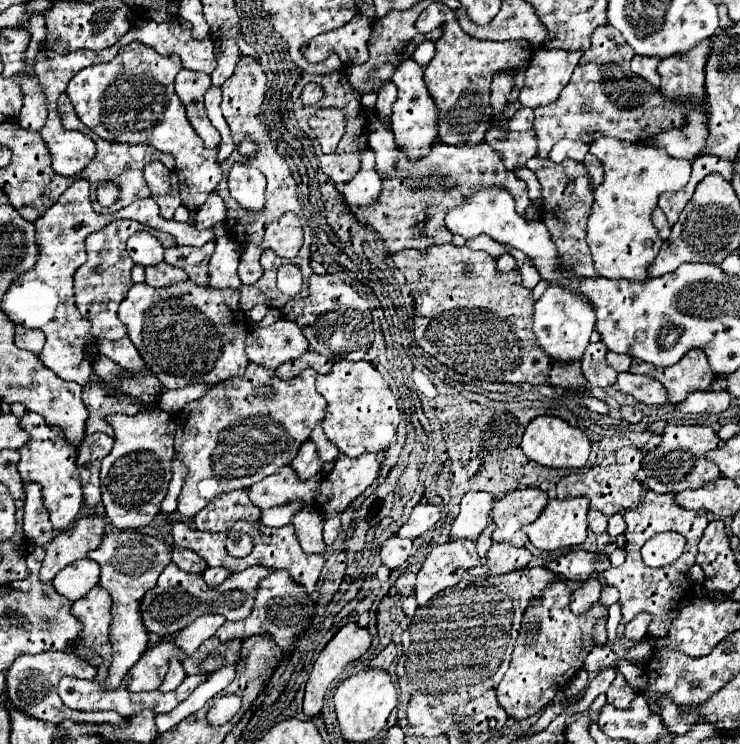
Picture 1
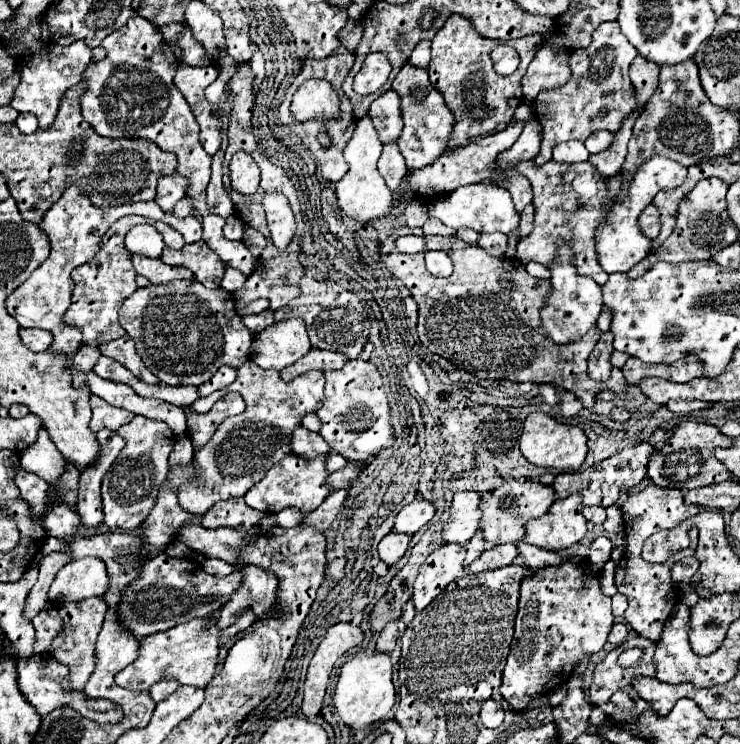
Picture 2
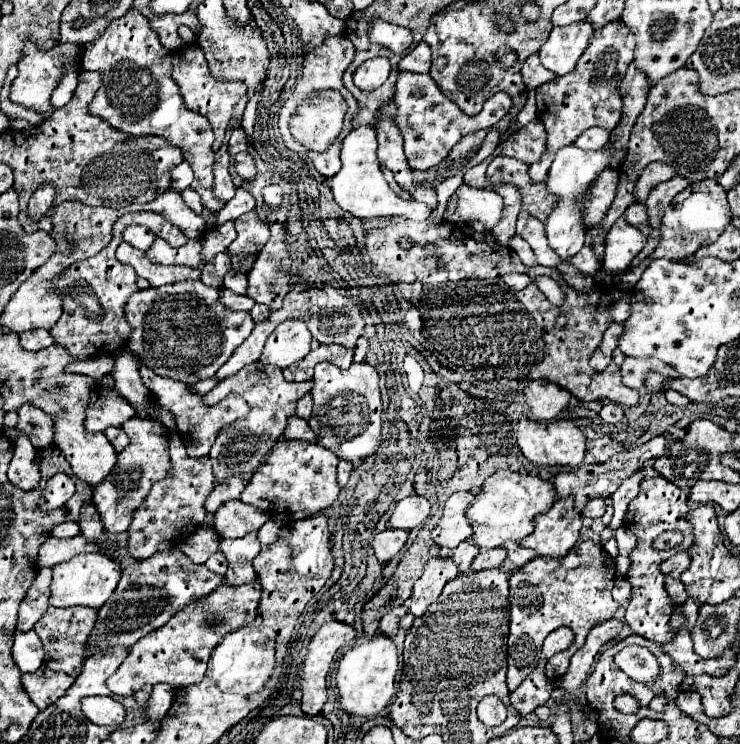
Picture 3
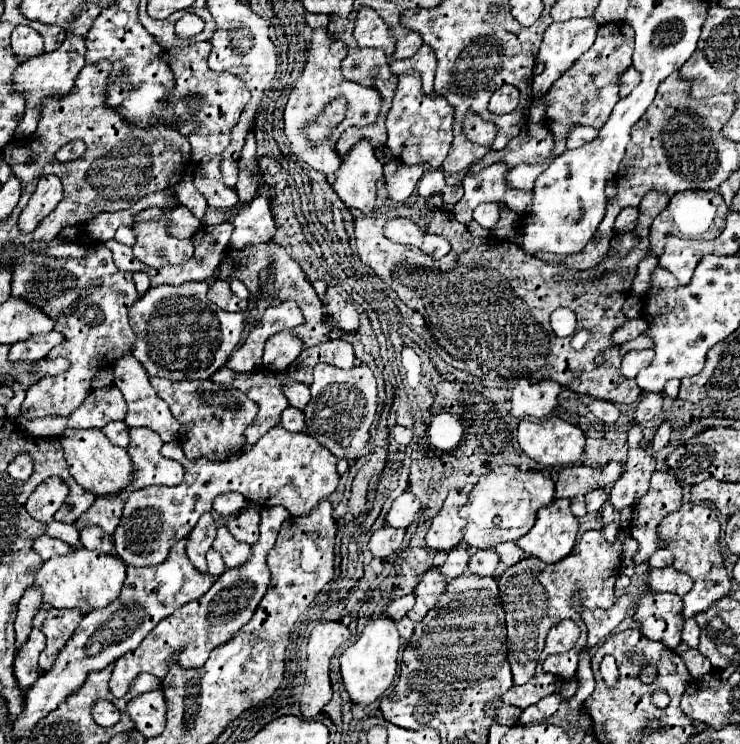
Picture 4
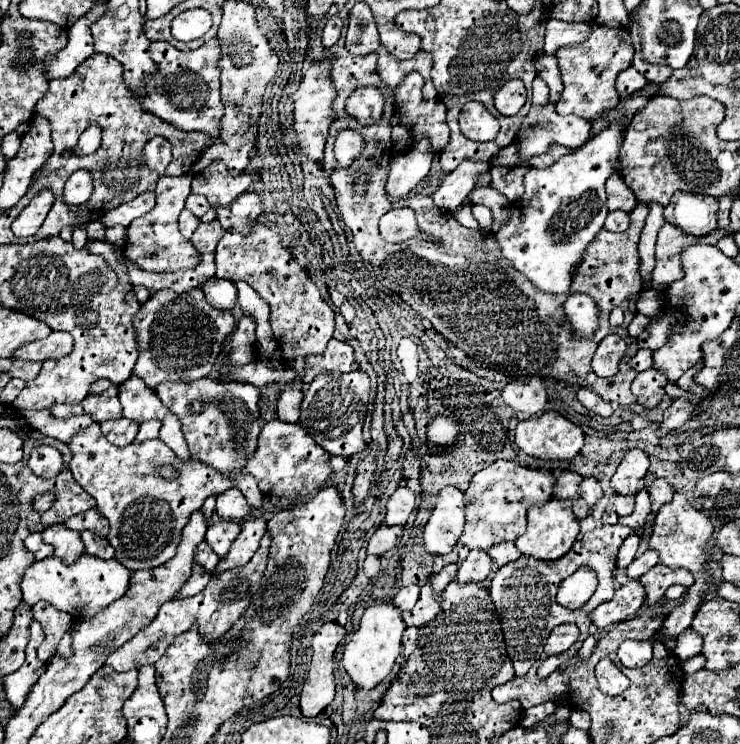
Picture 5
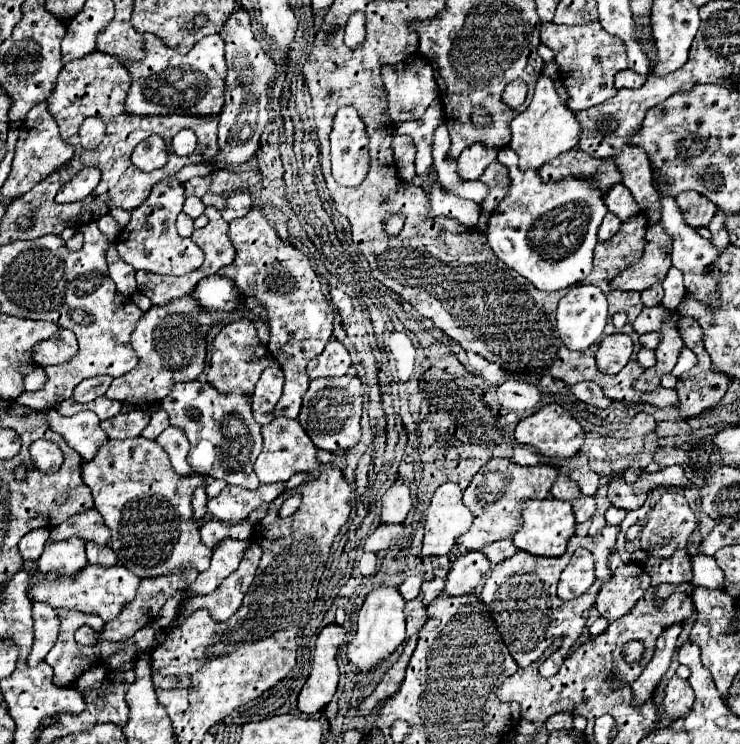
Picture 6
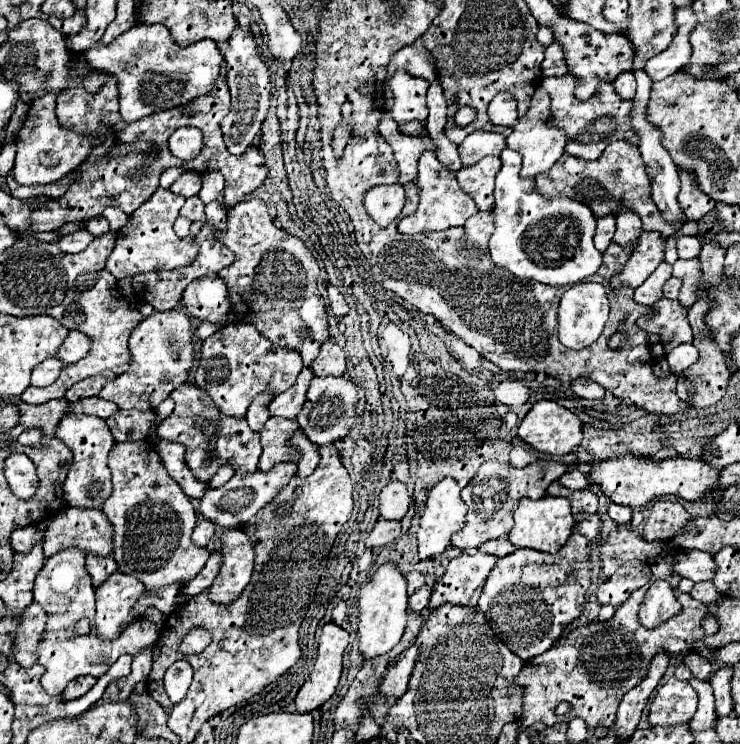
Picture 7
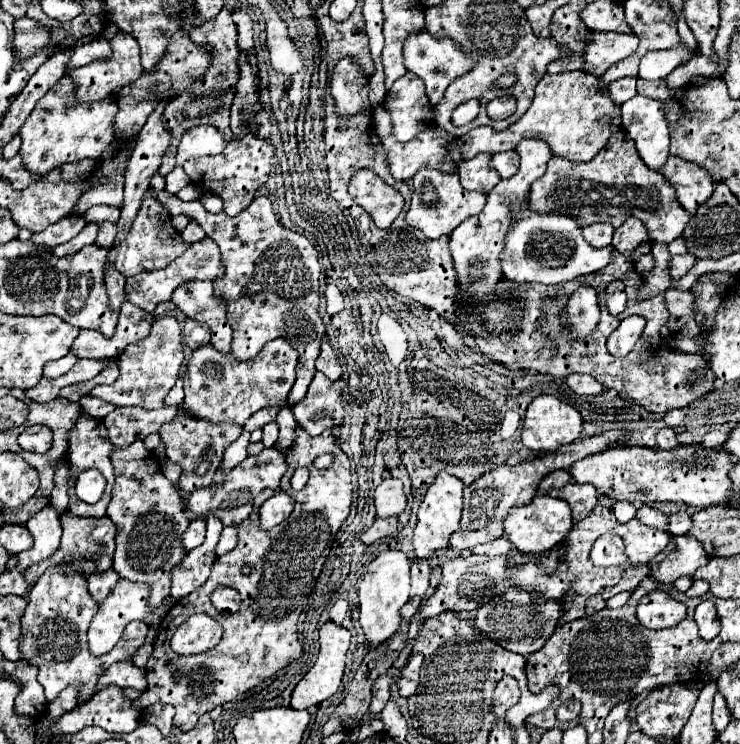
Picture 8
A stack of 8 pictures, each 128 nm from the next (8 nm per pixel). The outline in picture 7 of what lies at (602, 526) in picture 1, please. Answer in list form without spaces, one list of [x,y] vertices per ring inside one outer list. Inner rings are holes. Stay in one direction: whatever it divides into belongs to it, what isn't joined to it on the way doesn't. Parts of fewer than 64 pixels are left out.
[[[570,468],[566,474],[562,474],[558,478],[560,484],[564,484],[566,488],[572,488],[572,490],[584,490],[584,488],[590,488],[590,480],[584,472],[580,472],[578,468]]]

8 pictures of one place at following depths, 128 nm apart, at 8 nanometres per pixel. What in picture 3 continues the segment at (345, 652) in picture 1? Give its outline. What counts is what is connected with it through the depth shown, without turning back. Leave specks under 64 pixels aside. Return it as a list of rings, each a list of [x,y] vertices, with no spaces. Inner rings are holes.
[[[326,622],[316,636],[312,638],[308,646],[308,656],[304,662],[304,674],[302,674],[302,712],[306,716],[320,714],[326,698],[326,676],[330,662],[334,660],[336,652],[342,646],[352,644],[356,638],[356,630],[344,622]]]

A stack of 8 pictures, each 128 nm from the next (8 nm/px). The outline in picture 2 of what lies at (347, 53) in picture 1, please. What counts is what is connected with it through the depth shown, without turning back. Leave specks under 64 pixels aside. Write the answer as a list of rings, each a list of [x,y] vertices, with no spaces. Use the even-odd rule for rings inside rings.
[[[348,20],[346,26],[338,32],[338,40],[342,42],[342,46],[350,52],[350,54],[356,54],[356,48],[360,44],[360,38],[362,38],[362,24],[358,20]]]

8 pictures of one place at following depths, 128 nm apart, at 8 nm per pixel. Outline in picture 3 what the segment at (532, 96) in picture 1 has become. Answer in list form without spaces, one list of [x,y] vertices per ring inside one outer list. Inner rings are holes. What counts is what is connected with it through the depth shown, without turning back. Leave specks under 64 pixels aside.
[[[532,54],[522,66],[522,80],[524,80],[528,90],[536,90],[538,86],[542,86],[542,84],[546,84],[546,82],[550,82],[554,78],[558,78],[558,76],[542,66],[538,54]]]

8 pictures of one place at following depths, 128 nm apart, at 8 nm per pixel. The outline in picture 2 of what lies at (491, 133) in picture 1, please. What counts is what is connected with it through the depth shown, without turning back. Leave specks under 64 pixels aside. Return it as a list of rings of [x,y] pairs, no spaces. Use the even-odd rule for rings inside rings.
[[[536,120],[528,122],[524,126],[524,132],[520,134],[518,142],[512,148],[508,148],[506,152],[500,154],[500,158],[498,158],[500,170],[514,172],[516,170],[516,162],[536,158],[536,154],[540,152],[540,136],[542,136],[542,126]],[[508,174],[508,180],[492,180],[488,179],[485,181],[491,181],[500,186],[506,186],[506,190],[512,194],[512,200],[514,200],[514,206],[518,212],[522,212],[522,208],[526,204],[532,202],[532,190],[530,190],[530,182],[526,176],[522,174]]]

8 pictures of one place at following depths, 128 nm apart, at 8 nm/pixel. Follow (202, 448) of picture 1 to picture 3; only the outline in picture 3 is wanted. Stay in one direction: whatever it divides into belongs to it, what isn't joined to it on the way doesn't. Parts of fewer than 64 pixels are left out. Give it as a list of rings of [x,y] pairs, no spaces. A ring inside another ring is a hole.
[[[256,362],[256,364],[244,366],[238,374],[234,374],[232,378],[226,378],[226,382],[216,384],[202,398],[204,404],[212,406],[220,398],[226,398],[228,394],[240,394],[250,406],[250,412],[244,418],[234,420],[230,426],[224,426],[224,430],[220,430],[220,434],[218,434],[210,454],[208,454],[208,458],[212,462],[212,468],[214,468],[216,486],[214,486],[214,490],[210,492],[210,496],[204,502],[204,510],[206,512],[216,512],[224,502],[240,498],[240,494],[246,488],[246,484],[250,482],[256,466],[260,466],[262,458],[264,460],[268,458],[272,446],[284,434],[288,418],[296,414],[296,402],[302,396],[310,394],[312,386],[314,386],[312,380],[286,382],[280,368],[276,368],[272,364]]]

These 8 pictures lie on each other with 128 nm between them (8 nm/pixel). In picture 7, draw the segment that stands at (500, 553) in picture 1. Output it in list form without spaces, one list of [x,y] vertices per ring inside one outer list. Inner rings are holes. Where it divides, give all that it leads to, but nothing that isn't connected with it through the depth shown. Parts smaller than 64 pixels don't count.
[[[464,552],[458,558],[452,558],[444,576],[436,582],[428,610],[450,602],[450,604],[468,604],[472,592],[484,586],[496,558],[482,552]]]

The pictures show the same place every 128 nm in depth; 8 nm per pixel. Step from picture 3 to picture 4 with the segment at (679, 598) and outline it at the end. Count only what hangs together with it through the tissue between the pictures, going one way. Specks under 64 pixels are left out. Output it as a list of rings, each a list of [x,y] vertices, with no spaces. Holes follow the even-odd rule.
[[[662,568],[662,570],[648,570],[640,576],[650,590],[654,592],[674,592],[678,596],[684,596],[692,588],[692,580],[686,574],[676,572],[674,568]]]

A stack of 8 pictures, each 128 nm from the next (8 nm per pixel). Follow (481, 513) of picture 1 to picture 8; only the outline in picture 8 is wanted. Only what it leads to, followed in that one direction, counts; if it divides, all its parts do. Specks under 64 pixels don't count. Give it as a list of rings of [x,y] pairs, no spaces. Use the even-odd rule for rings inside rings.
[[[440,472],[434,484],[428,488],[418,510],[418,524],[414,528],[414,552],[418,558],[426,558],[430,552],[446,548],[450,536],[460,528],[462,488],[464,484],[456,476],[450,476],[446,472]]]

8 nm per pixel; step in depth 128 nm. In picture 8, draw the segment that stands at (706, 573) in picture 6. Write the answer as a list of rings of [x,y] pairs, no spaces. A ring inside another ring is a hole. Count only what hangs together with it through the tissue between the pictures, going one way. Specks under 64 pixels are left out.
[[[674,536],[664,552],[650,562],[650,576],[662,584],[672,584],[680,576],[694,576],[700,566],[706,566],[708,554],[688,536]]]

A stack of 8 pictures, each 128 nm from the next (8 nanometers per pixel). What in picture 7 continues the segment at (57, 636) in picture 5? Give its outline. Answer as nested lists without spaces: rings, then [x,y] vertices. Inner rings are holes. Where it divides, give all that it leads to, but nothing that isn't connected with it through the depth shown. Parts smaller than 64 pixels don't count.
[[[36,602],[30,604],[28,610],[20,616],[20,630],[14,646],[14,658],[20,666],[30,668],[36,664],[36,652],[38,652],[38,644],[42,642],[46,620],[48,616],[44,608],[38,606]]]

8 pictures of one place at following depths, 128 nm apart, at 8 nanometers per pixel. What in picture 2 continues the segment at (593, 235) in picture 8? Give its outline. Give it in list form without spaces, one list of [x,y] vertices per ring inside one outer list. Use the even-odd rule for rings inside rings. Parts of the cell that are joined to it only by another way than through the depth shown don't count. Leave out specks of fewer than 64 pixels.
[[[648,206],[644,212],[642,212],[642,216],[640,216],[640,228],[642,228],[642,232],[648,236],[648,238],[656,238],[658,236],[658,232],[660,232],[660,212],[658,212],[658,208],[656,206]]]

